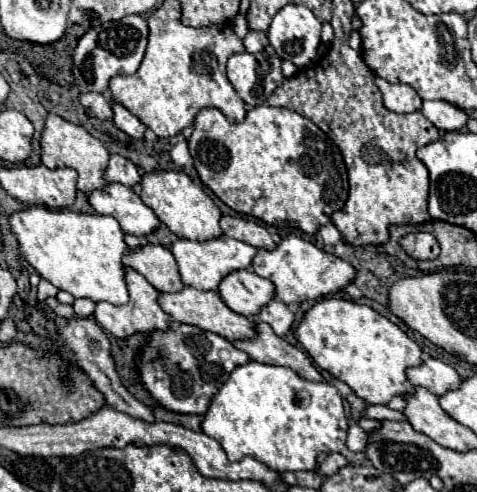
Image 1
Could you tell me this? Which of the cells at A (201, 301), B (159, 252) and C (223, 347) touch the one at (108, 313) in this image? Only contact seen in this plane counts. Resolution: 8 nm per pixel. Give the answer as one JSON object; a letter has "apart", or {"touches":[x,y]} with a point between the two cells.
{"A":{"touches":[163,309]},"B":{"touches":[143,277]},"C":{"touches":[160,328]}}

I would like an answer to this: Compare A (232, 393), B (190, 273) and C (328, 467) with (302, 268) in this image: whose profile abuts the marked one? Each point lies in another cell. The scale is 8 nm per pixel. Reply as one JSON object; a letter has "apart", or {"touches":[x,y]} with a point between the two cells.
{"A":"apart","B":{"touches":[253,258]},"C":"apart"}

